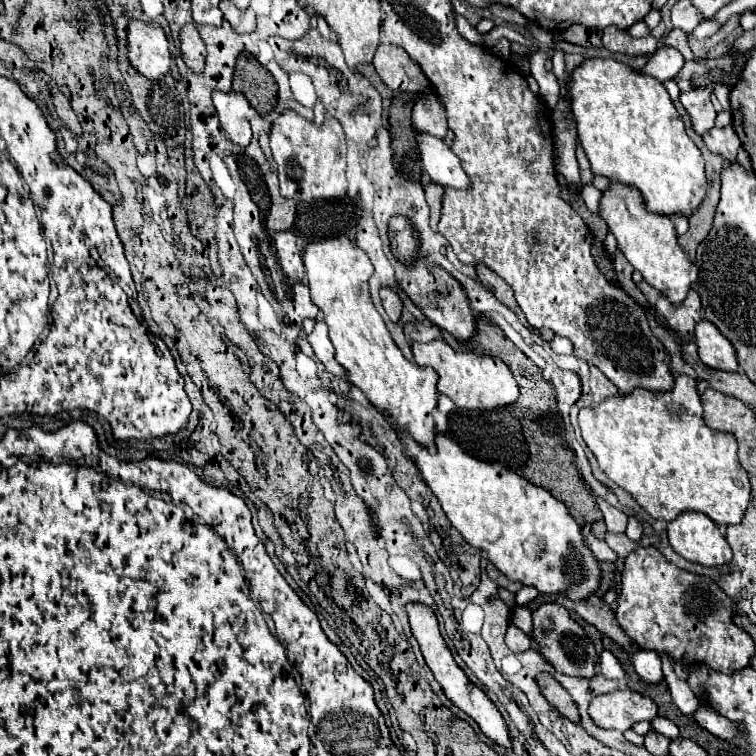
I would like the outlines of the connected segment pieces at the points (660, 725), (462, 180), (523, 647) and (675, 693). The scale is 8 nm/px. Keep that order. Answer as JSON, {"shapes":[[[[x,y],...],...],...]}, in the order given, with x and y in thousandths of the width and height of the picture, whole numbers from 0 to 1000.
{"shapes":[[[[868,947],[865,952],[862,952],[862,963],[868,966],[868,968],[873,968],[873,971],[878,971],[878,974],[884,974],[886,979],[892,979],[892,976],[897,976],[897,960],[889,955],[889,952],[884,952],[884,950],[878,950],[878,947]]],[[[553,175],[550,185],[553,185],[561,225],[569,230],[571,241],[587,249],[603,249],[603,251],[622,249],[622,235],[611,225],[606,206],[585,185],[563,175]]],[[[672,828],[672,836],[669,836],[669,852],[677,862],[696,862],[704,857],[704,847],[701,841],[696,841],[688,831],[683,828]]],[[[892,886],[889,889],[878,889],[878,894],[886,894],[884,897],[884,910],[889,915],[889,926],[897,934],[897,939],[902,944],[918,944],[923,939],[923,926],[918,921],[918,915],[913,913],[913,907],[905,899],[894,897]]]]}

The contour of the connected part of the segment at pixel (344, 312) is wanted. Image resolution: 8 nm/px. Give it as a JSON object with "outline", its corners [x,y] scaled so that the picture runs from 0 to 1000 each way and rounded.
{"outline":[[[447,312],[407,320],[399,344],[413,399],[429,413],[429,426],[434,429],[437,450],[444,460],[444,476],[460,489],[460,503],[476,513],[500,542],[513,545],[521,561],[540,566],[550,585],[561,587],[569,598],[577,598],[571,585],[577,577],[571,540],[579,529],[579,497],[571,487],[558,487],[540,479],[519,450],[489,394],[487,370],[495,352],[484,341],[484,333],[479,333],[460,312]]]}

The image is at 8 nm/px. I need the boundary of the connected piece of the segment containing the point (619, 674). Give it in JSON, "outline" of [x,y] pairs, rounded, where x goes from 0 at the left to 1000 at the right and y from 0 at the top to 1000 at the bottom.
{"outline":[[[799,860],[794,865],[794,889],[802,894],[802,897],[810,897],[810,899],[820,899],[825,897],[825,886],[820,881],[820,876],[812,865],[806,860]]]}

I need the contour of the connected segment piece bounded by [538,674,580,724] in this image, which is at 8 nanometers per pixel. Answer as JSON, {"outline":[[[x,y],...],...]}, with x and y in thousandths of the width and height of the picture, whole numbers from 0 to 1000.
{"outline":[[[712,892],[712,905],[714,905],[714,913],[717,913],[720,923],[722,923],[743,947],[749,947],[751,952],[757,952],[759,958],[767,955],[765,934],[759,931],[759,926],[754,923],[754,918],[743,910],[743,905],[741,905],[738,899],[733,899],[728,892],[722,892],[722,894]]]}

